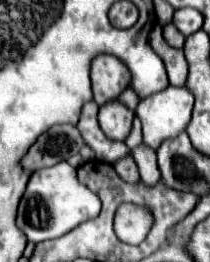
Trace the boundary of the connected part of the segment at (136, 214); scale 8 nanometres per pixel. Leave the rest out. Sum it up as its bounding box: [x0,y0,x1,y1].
[114,204,152,244]

